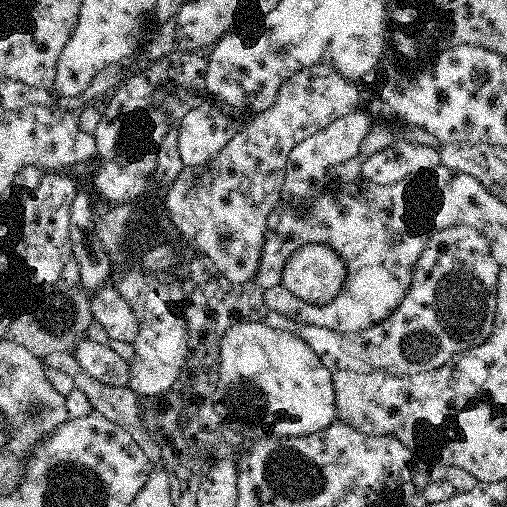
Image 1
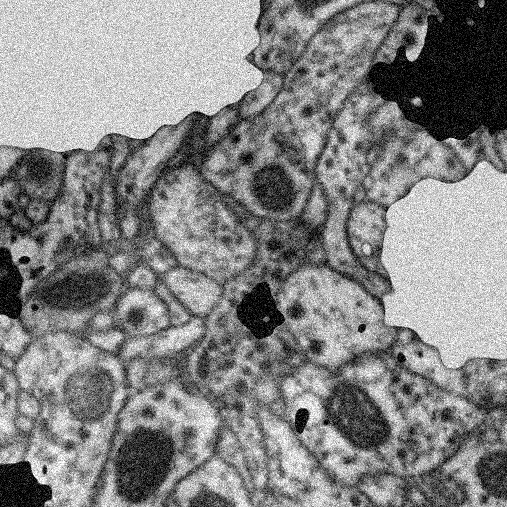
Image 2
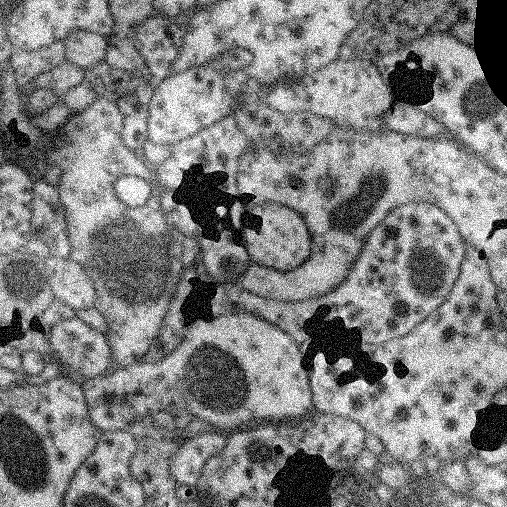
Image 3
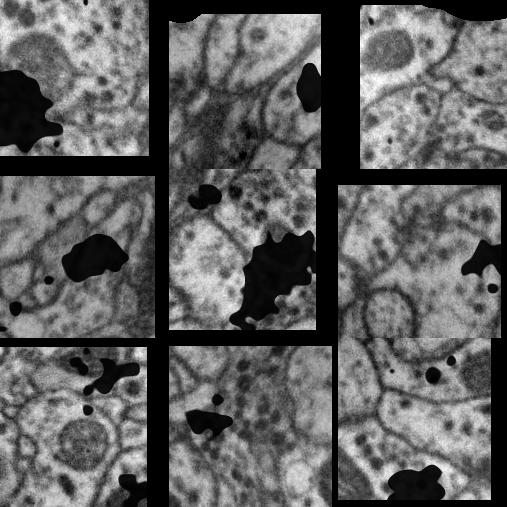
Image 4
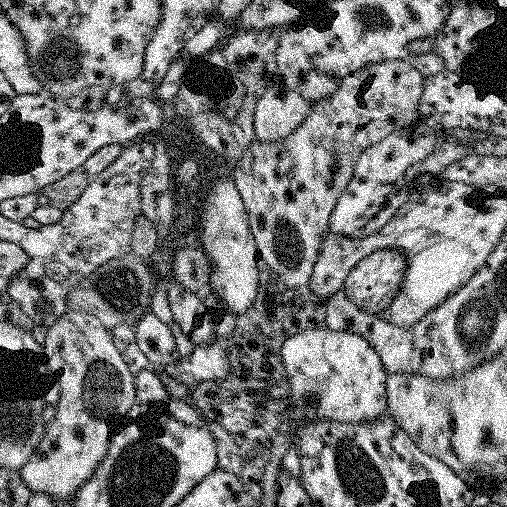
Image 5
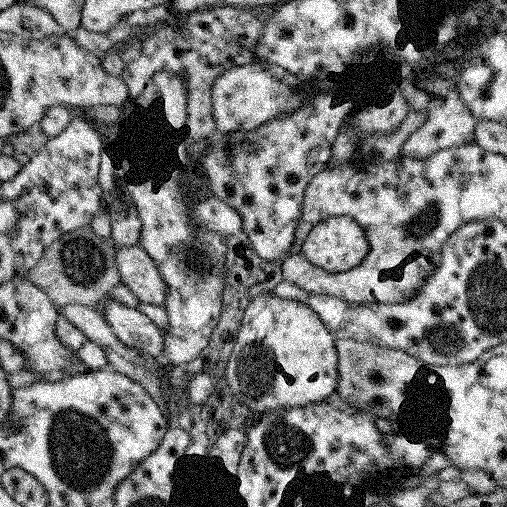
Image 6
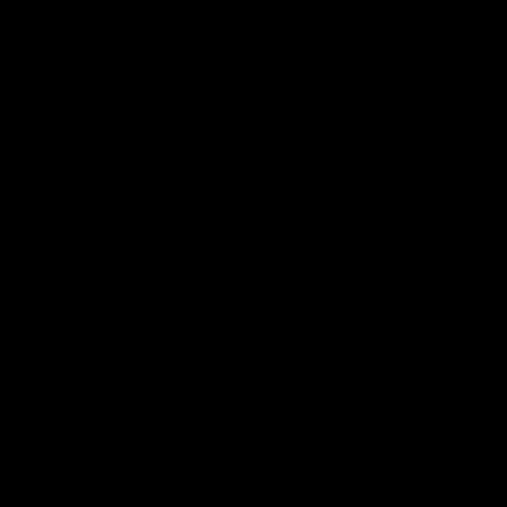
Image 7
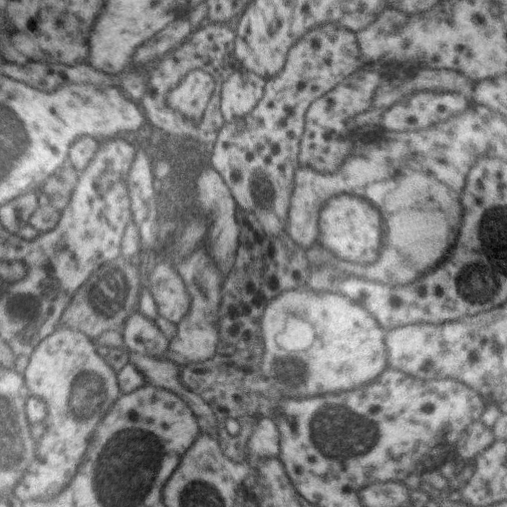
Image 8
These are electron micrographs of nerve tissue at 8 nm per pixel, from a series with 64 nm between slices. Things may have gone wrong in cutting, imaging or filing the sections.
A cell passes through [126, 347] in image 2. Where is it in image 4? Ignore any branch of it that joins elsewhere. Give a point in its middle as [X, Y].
[202, 398]

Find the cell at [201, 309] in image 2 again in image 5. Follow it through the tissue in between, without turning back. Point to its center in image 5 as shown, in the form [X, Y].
[188, 312]

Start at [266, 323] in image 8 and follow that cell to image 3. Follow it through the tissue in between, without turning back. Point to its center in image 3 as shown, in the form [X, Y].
[233, 370]

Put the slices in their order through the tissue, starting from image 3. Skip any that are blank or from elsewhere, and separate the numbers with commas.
3, 6, 1, 8, 5, 4, 2

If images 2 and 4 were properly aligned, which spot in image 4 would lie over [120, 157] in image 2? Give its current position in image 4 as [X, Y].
[146, 220]

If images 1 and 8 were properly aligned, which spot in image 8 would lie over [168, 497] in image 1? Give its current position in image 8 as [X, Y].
[214, 447]

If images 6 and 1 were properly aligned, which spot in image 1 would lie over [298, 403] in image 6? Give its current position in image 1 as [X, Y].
[303, 438]

